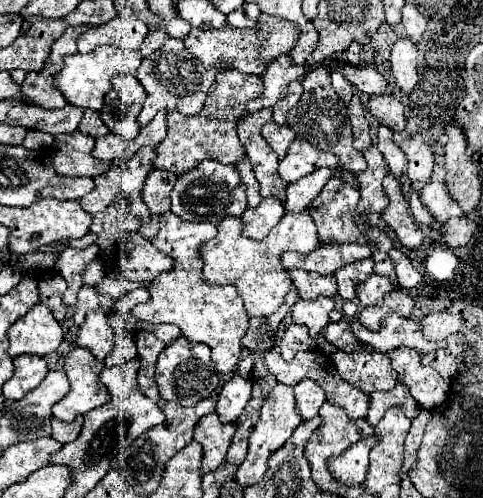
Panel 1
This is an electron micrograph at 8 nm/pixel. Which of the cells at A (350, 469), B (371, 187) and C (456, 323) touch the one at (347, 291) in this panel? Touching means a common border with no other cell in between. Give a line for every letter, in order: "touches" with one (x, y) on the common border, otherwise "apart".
A: apart
B: apart
C: apart

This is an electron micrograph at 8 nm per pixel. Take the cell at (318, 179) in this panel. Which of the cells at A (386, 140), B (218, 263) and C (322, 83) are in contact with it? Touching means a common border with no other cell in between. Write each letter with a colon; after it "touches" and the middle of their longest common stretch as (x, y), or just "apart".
A: apart
B: touches (296, 211)
C: touches (347, 169)

